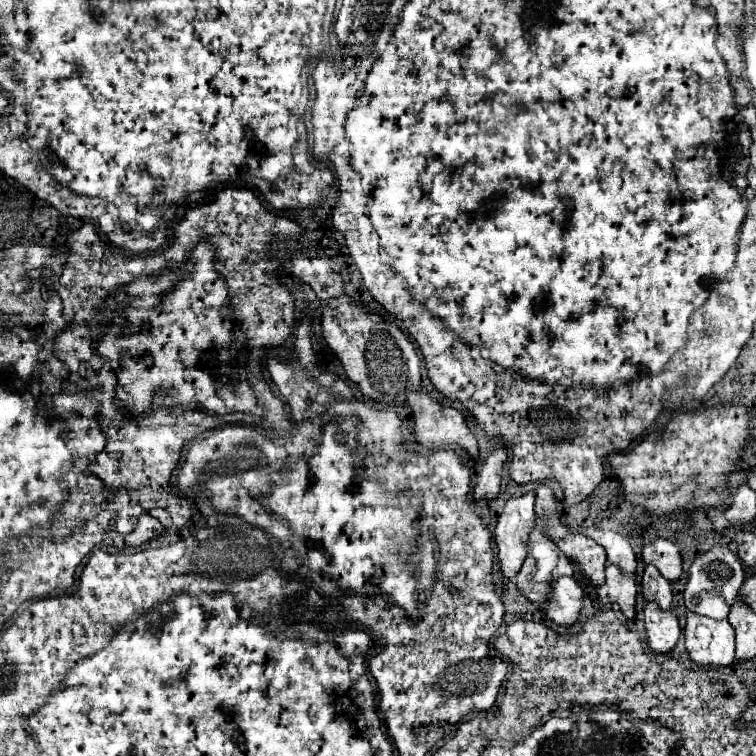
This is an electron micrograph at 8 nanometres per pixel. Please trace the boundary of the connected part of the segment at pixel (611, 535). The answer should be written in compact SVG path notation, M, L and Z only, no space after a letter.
M586 527L584 533L606 549L606 555L608 555L606 565L618 565L626 573L632 573L636 569L636 557L626 537L614 531L596 529L596 527Z

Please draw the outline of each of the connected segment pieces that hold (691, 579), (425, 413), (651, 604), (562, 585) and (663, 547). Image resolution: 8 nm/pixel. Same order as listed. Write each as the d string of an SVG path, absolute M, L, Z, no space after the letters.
M714 545L710 551L696 555L690 565L688 581L684 589L684 603L688 611L706 615L712 619L726 619L732 601L738 595L738 589L744 585L744 569L738 557L726 545Z
M422 387L410 391L406 403L414 413L416 439L424 447L432 449L438 445L460 445L470 453L470 457L478 457L478 443L458 409L442 407Z
M648 601L644 607L648 645L656 653L668 653L674 649L680 637L680 625L672 611L664 611L656 601Z
M560 577L552 583L552 595L544 605L544 615L558 625L572 625L582 607L582 589L572 577Z
M658 537L650 545L644 545L642 557L646 563L656 565L668 581L676 581L682 575L682 557L678 553L678 547L664 537Z

